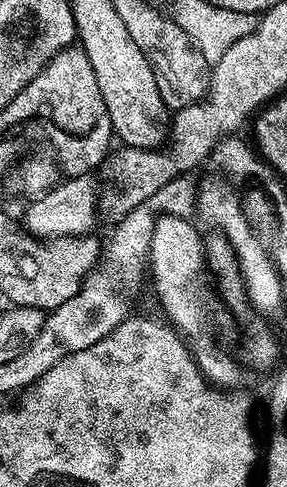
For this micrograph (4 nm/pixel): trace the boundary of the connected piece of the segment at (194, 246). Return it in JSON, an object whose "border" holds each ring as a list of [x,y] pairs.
{"border":[[[156,215],[155,233],[151,239],[149,278],[155,282],[155,296],[167,314],[166,319],[193,345],[193,355],[208,384],[220,390],[240,387],[245,368],[238,359],[226,356],[215,345],[210,334],[215,322],[214,300],[217,300],[206,272],[205,242],[190,219],[182,216]]]}

